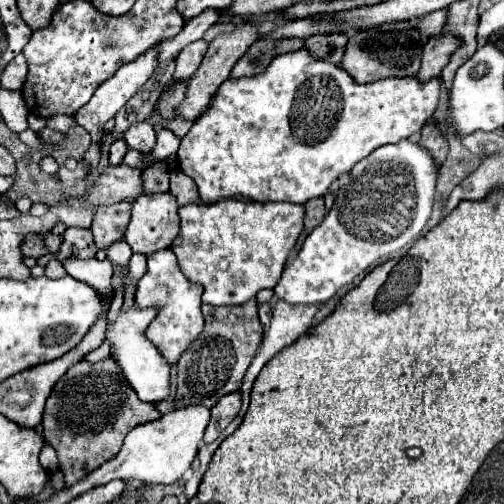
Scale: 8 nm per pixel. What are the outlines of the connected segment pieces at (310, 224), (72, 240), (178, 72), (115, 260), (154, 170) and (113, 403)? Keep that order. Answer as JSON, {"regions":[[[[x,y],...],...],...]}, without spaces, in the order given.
{"regions":[[[[323,198],[317,200],[309,200],[309,204],[305,204],[305,228],[313,230],[315,226],[319,226],[325,218],[325,204]]],[[[67,228],[63,232],[63,242],[57,252],[45,254],[37,260],[37,265],[45,267],[49,260],[67,260],[67,258],[93,258],[97,250],[93,248],[91,230]]],[[[197,40],[197,42],[185,46],[185,48],[179,52],[177,60],[175,60],[177,68],[175,68],[175,74],[173,74],[173,82],[191,80],[193,74],[195,74],[195,70],[197,70],[199,64],[201,64],[205,52],[207,52],[207,42],[205,42],[205,40]]],[[[119,240],[107,248],[107,258],[115,270],[121,270],[123,266],[127,266],[131,260],[131,254],[133,252],[131,252],[129,244],[125,244],[125,240]]],[[[159,162],[143,170],[141,180],[145,184],[147,194],[157,194],[157,192],[167,192],[169,190],[169,168]]],[[[105,358],[97,364],[81,360],[59,380],[53,388],[43,416],[45,440],[51,444],[59,456],[59,470],[65,474],[65,486],[73,486],[85,478],[91,470],[99,468],[107,460],[115,458],[123,446],[127,432],[139,424],[157,420],[161,414],[153,404],[141,402],[127,380],[121,376],[121,370],[111,358]]]]}

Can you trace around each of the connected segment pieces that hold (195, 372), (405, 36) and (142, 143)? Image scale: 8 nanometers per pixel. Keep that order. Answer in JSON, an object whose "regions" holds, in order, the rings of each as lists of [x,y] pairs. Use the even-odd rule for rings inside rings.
{"regions":[[[[247,300],[245,304],[233,308],[213,308],[211,304],[203,304],[201,310],[205,316],[205,328],[189,344],[189,348],[183,352],[177,363],[179,408],[191,406],[195,402],[199,402],[205,408],[213,408],[221,396],[239,390],[241,378],[245,376],[263,338],[263,326],[257,316],[255,300]]],[[[387,22],[371,30],[349,36],[341,68],[347,70],[357,84],[369,84],[391,76],[415,76],[421,66],[421,34],[409,22]]],[[[147,120],[133,124],[125,134],[123,140],[127,142],[127,146],[141,150],[141,152],[149,152],[155,146],[155,128],[153,124],[149,124]]]]}

